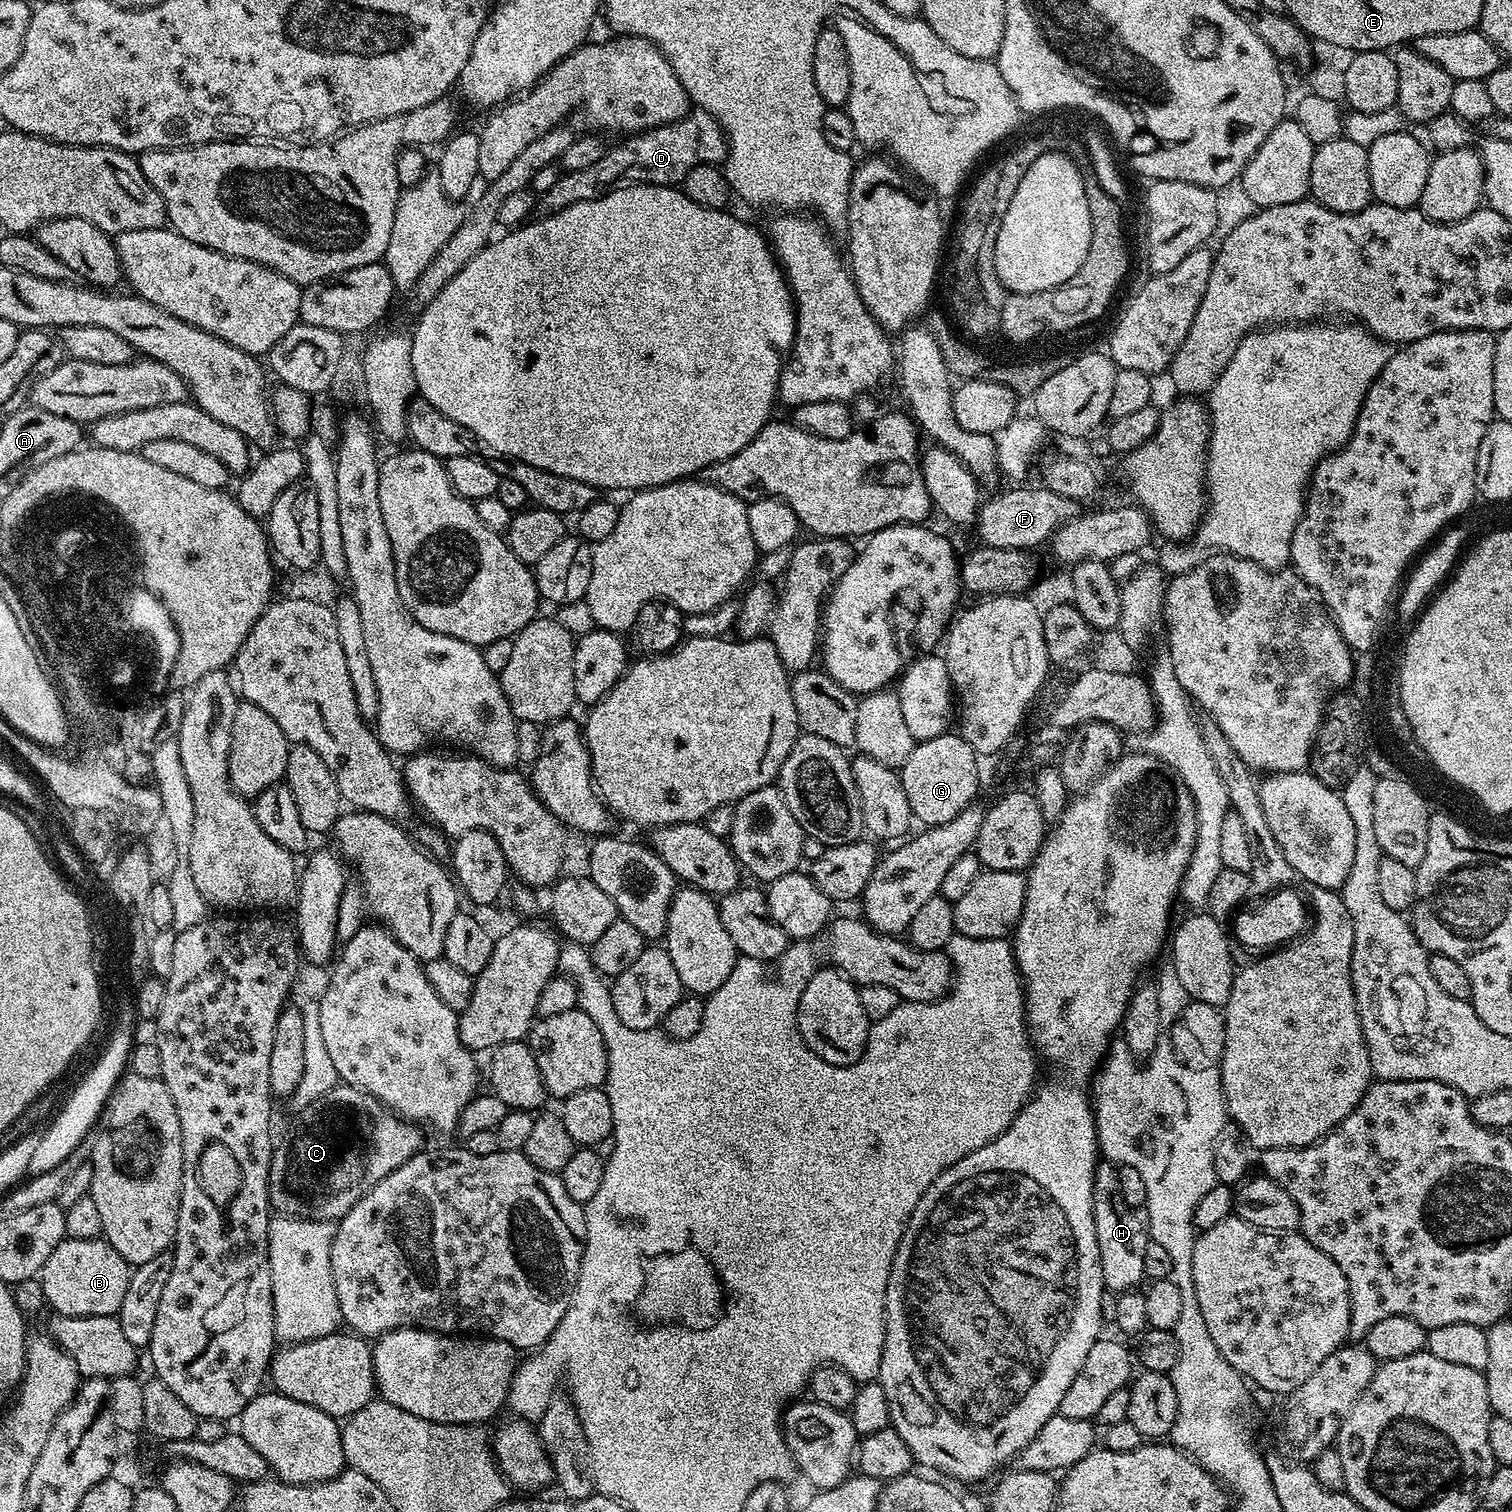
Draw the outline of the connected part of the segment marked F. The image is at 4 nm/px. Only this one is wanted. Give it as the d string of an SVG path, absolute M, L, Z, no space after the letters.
M1012 486L1009 492L1000 492L983 501L980 505L980 512L976 516L974 531L980 535L979 543L986 547L1002 547L1008 550L1021 548L1025 550L1036 550L1040 543L1051 541L1056 534L1056 529L1067 524L1078 515L1077 501L1058 494L1046 486L1040 488L1020 488L1024 486Z

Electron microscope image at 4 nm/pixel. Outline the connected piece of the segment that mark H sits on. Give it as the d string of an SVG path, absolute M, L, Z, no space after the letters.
M1097 1163L1096 1181L1092 1191L1092 1209L1094 1210L1094 1230L1098 1238L1098 1254L1104 1287L1109 1293L1119 1294L1139 1289L1145 1283L1146 1277L1142 1262L1146 1258L1150 1225L1147 1211L1143 1207L1131 1208L1128 1205L1115 1171L1117 1172L1117 1169L1111 1163Z

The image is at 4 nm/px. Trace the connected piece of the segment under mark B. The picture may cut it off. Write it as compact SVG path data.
M101 1238L98 1240L69 1240L65 1239L46 1258L46 1266L42 1266L38 1277L47 1307L53 1313L61 1316L116 1316L122 1306L122 1298L126 1298L126 1286L130 1275L130 1265L124 1261L122 1254L114 1250L108 1241Z

